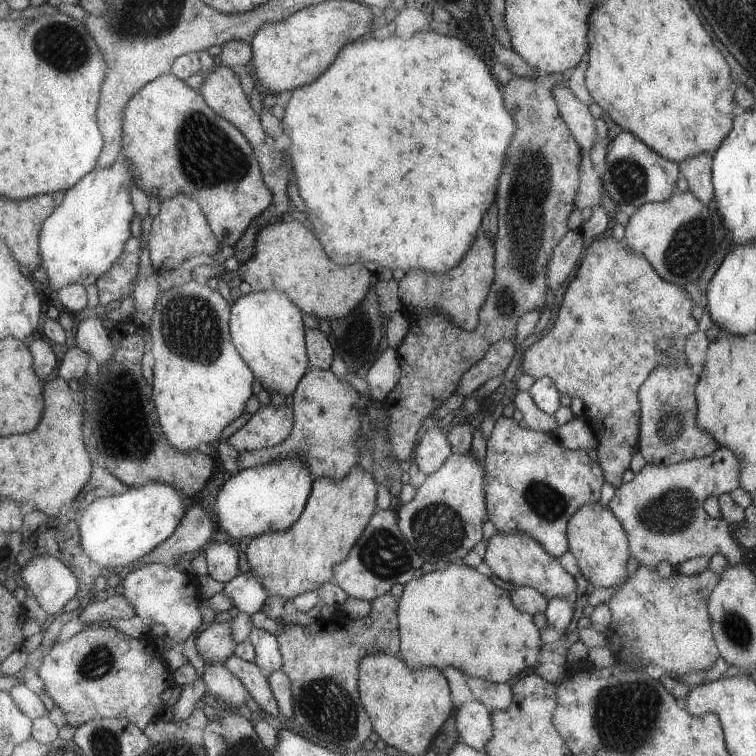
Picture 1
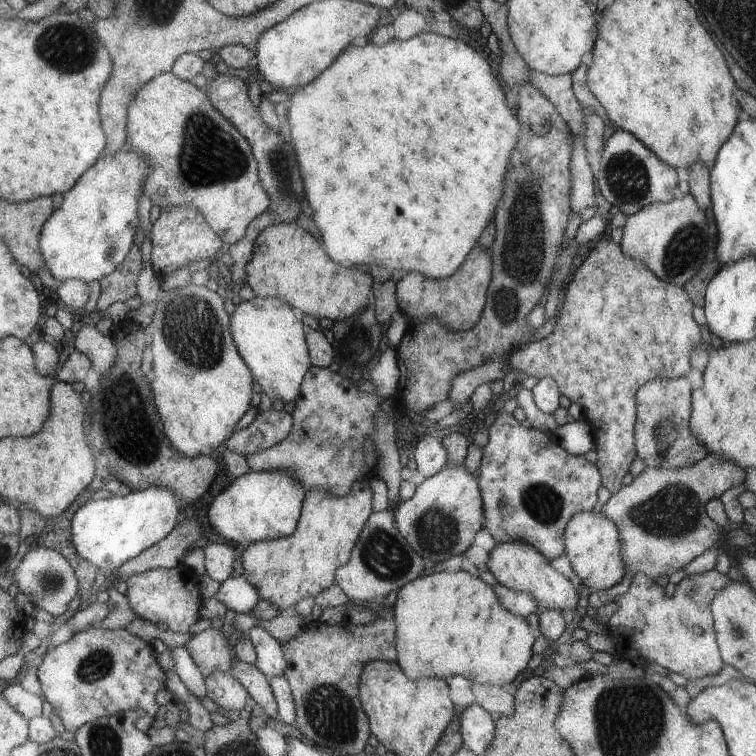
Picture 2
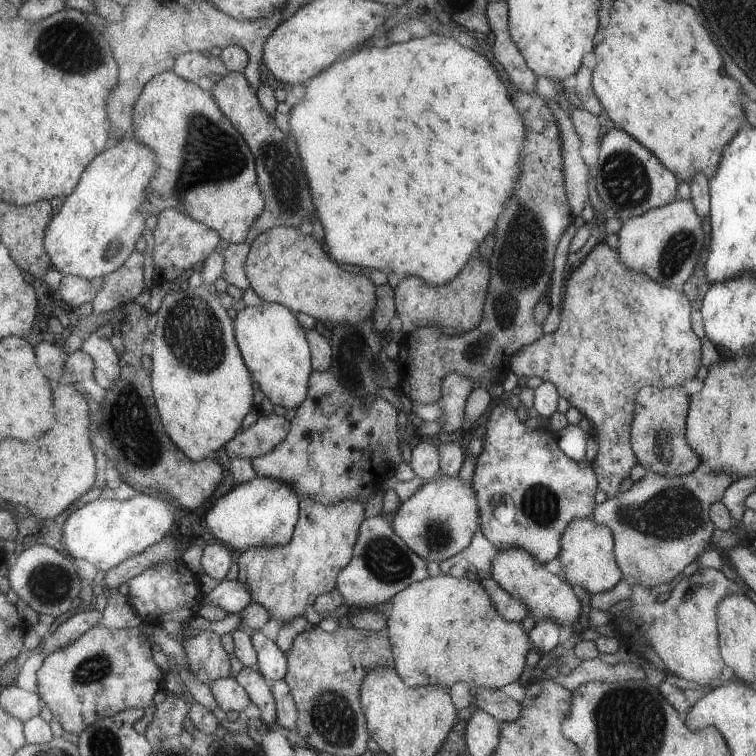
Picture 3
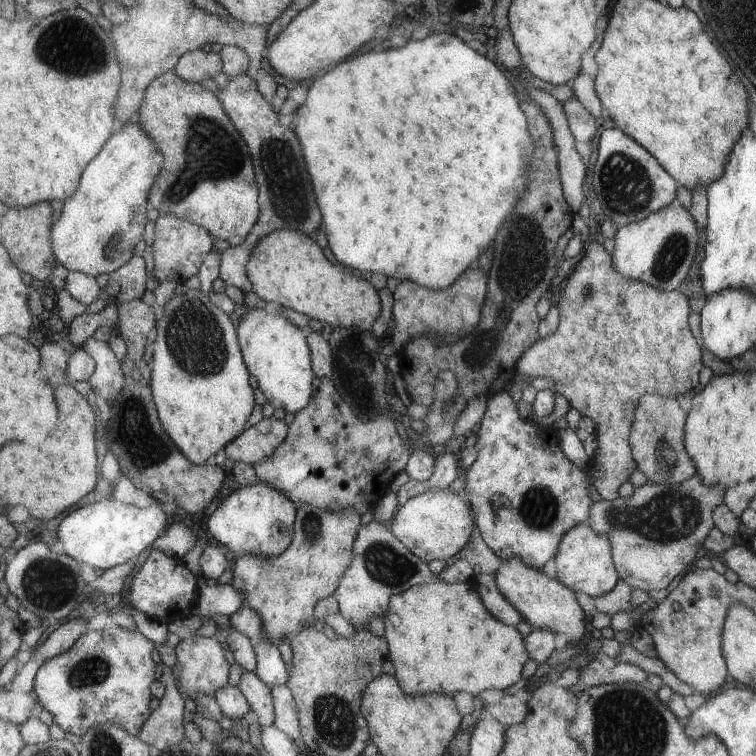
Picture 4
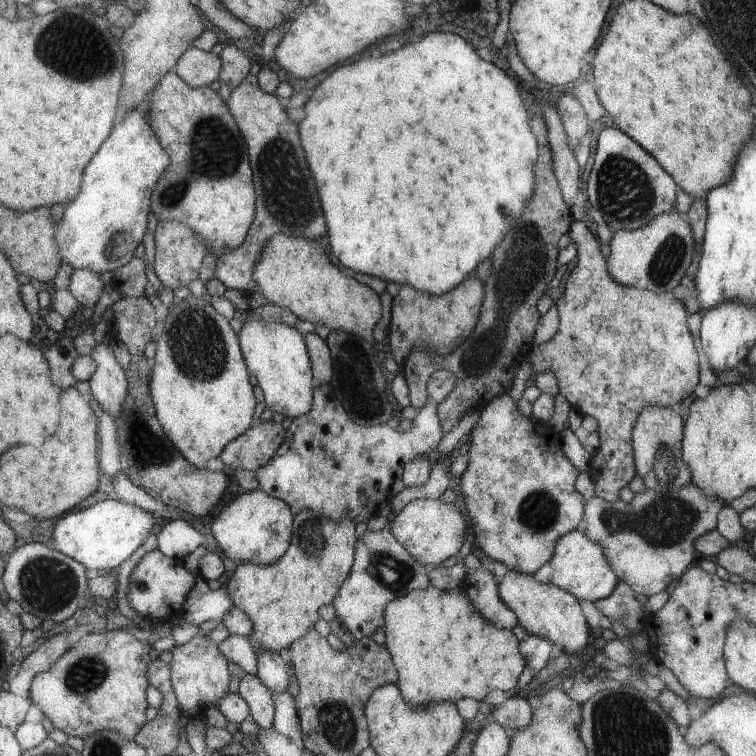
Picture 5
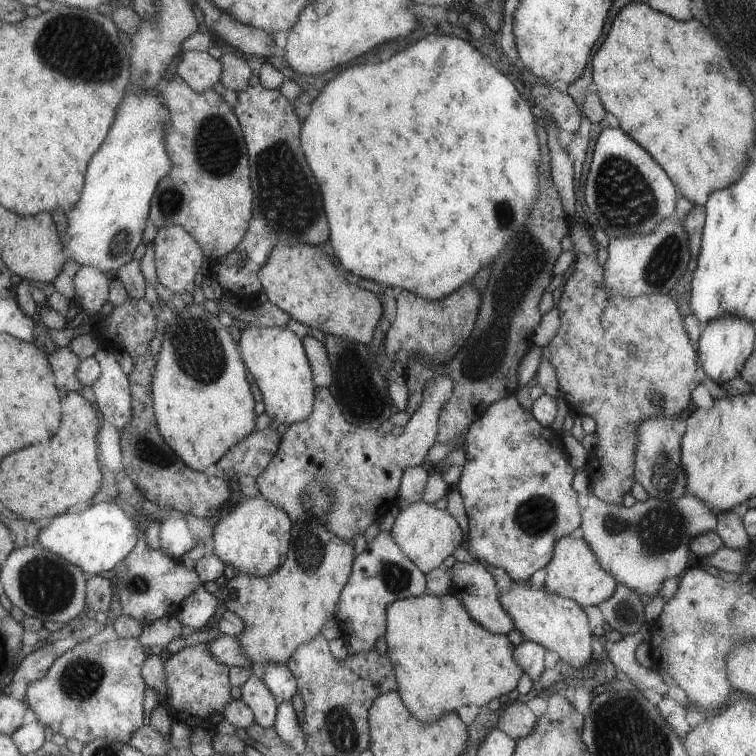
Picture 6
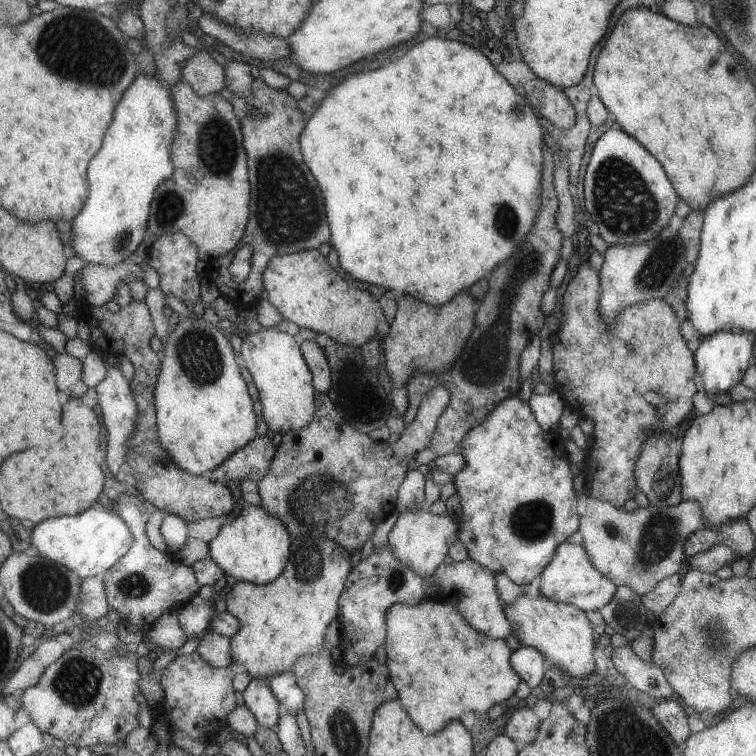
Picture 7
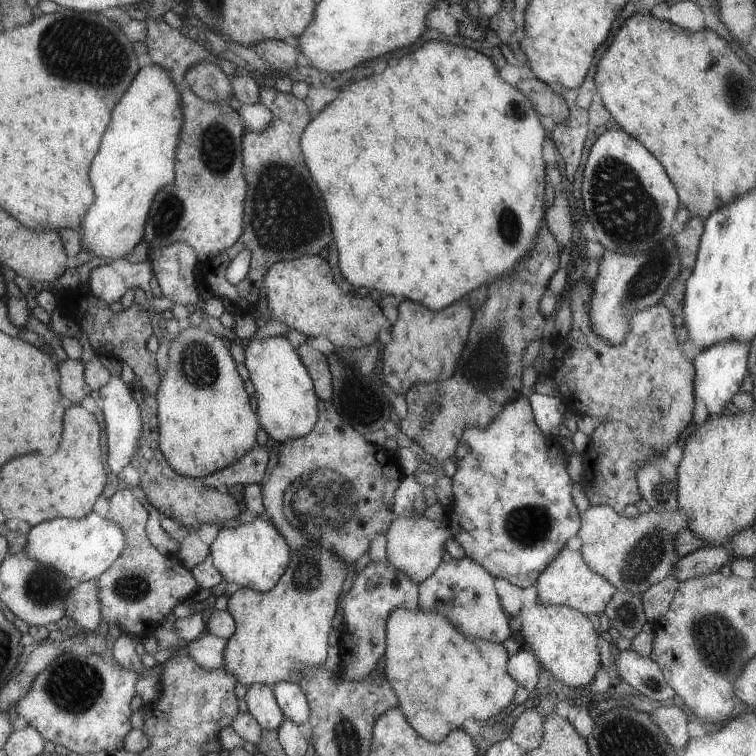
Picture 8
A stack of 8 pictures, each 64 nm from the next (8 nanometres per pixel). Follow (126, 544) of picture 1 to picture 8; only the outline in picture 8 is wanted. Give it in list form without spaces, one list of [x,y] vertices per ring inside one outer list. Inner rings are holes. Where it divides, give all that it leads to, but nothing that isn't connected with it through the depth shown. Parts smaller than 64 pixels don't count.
[[[89,512],[79,520],[53,518],[33,526],[25,536],[23,554],[31,560],[55,568],[59,574],[80,583],[96,580],[101,573],[105,573],[119,557],[123,546],[125,546],[125,536],[121,528],[111,520],[105,520],[105,517]]]

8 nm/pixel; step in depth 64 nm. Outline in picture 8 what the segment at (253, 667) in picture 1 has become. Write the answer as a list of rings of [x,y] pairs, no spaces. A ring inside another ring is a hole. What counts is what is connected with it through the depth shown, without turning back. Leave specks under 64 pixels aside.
[[[263,684],[249,686],[244,699],[249,714],[262,730],[277,730],[283,724],[285,716],[274,697],[272,687]]]

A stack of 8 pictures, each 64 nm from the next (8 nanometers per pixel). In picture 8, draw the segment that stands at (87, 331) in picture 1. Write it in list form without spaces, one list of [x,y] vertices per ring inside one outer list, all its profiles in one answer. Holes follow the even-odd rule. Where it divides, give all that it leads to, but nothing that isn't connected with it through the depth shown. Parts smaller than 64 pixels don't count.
[[[110,376],[109,382],[105,386],[101,386],[98,390],[100,399],[98,404],[103,414],[103,422],[105,422],[107,442],[107,466],[108,470],[116,474],[127,465],[133,456],[137,438],[141,436],[141,418],[138,404],[131,396],[128,386],[123,384],[119,376]]]

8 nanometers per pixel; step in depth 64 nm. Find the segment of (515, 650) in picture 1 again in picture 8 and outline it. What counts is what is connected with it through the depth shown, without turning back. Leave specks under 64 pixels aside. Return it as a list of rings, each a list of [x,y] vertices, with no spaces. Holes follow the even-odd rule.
[[[399,608],[399,610],[391,610],[391,618],[386,620],[386,647],[387,654],[384,654],[384,675],[387,678],[387,682],[390,682],[391,690],[395,691],[398,695],[398,707],[403,713],[403,716],[410,722],[410,725],[414,727],[415,732],[419,733],[421,738],[425,738],[427,742],[431,744],[437,744],[441,742],[441,738],[445,736],[445,732],[461,726],[459,730],[463,729],[463,720],[489,720],[490,717],[495,716],[499,711],[506,711],[511,706],[511,698],[513,698],[513,692],[517,690],[517,683],[509,674],[507,674],[506,663],[507,663],[507,652],[501,643],[491,644],[491,642],[485,642],[485,640],[467,640],[459,630],[453,630],[450,622],[447,622],[441,614],[437,614],[434,610],[405,610]]]

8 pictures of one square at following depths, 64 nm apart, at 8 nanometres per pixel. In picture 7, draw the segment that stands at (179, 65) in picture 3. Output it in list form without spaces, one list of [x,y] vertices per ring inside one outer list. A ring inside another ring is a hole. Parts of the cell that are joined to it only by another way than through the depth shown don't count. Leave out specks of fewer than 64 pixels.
[[[209,49],[191,54],[183,68],[181,80],[192,87],[199,96],[217,94],[225,88],[224,69],[209,55]]]

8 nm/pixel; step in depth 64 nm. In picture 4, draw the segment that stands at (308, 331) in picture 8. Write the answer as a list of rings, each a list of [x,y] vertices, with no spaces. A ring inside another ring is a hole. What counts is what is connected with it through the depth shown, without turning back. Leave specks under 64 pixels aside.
[[[276,229],[275,231],[268,233],[266,236],[263,236],[250,251],[249,261],[246,263],[245,267],[245,274],[249,277],[251,287],[253,288],[252,292],[254,292],[261,300],[267,302],[269,306],[275,305],[288,308],[289,310],[307,316],[310,320],[318,320],[322,324],[327,323],[332,328],[352,327],[353,329],[360,329],[361,331],[369,331],[373,326],[375,318],[378,318],[379,310],[381,309],[381,300],[378,298],[378,292],[374,290],[373,286],[371,286],[367,280],[361,280],[361,278],[357,278],[357,276],[353,276],[353,274],[349,274],[349,272],[339,270],[339,266],[331,264],[331,262],[323,256],[323,250],[321,250],[321,248],[319,248],[309,236],[305,236],[305,234],[301,234],[301,232],[293,232],[293,230],[288,229]]]

